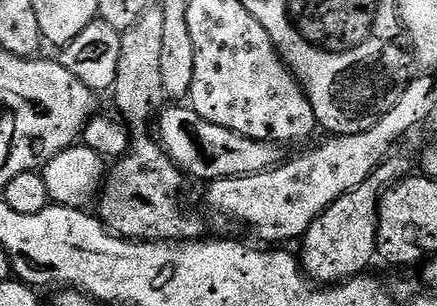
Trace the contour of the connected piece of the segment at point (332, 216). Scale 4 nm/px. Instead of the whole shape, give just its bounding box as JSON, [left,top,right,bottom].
[300,159,411,286]

